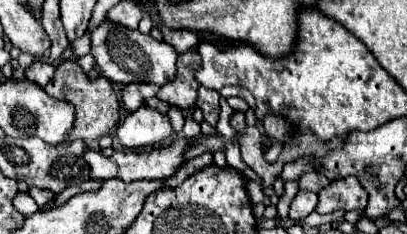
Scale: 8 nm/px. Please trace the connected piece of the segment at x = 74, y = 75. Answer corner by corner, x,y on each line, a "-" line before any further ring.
78,62
60,64
56,68
56,74
46,84
44,90
58,100
72,102
76,108
76,122
74,122
74,128
72,128
68,140
80,138
84,142
94,142
100,136
110,134
120,124
120,112
122,110
120,110
120,100
118,100
118,94
114,90
114,84
110,80
106,80
104,76
100,76
96,80
88,80
88,76
82,72

